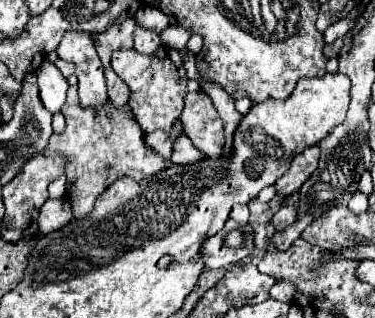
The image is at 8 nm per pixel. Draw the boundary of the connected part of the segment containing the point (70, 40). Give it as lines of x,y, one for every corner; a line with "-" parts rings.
65,32
57,46
57,56
75,64
79,78
79,100
83,106
101,106
109,102
101,60
89,32

